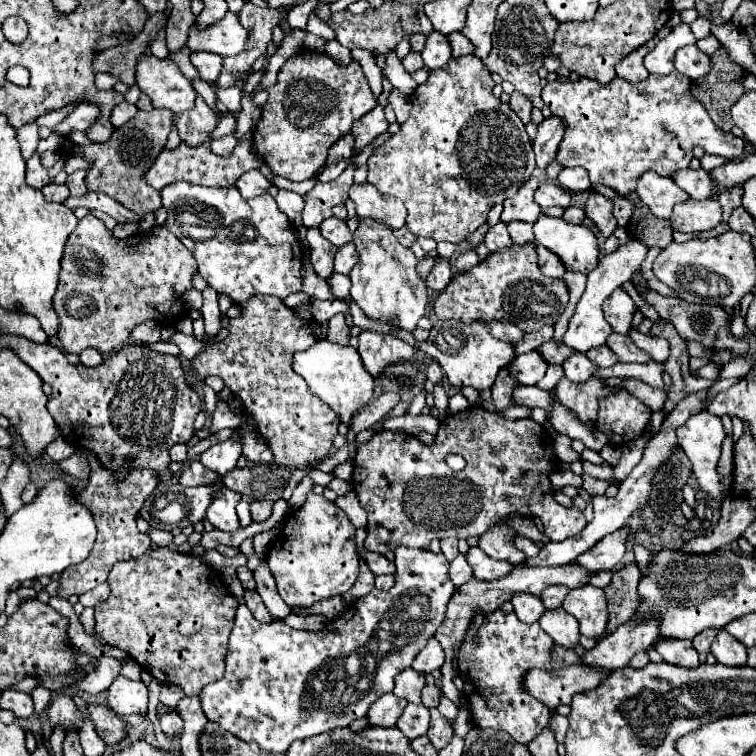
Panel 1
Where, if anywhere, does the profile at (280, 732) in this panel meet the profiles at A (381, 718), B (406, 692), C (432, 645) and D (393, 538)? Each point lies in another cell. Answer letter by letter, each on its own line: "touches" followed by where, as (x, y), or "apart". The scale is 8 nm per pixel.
A: touches (384, 693)
B: touches (397, 674)
C: touches (420, 650)
D: touches (411, 547)

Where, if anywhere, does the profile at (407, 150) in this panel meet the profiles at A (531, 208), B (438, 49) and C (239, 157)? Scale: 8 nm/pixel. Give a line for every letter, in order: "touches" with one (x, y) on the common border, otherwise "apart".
A: touches (515, 191)
B: touches (441, 66)
C: apart

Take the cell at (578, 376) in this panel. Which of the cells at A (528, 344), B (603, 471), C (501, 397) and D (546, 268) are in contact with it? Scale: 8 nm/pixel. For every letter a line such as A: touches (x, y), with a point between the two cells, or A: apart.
A: apart
B: apart
C: apart
D: apart

